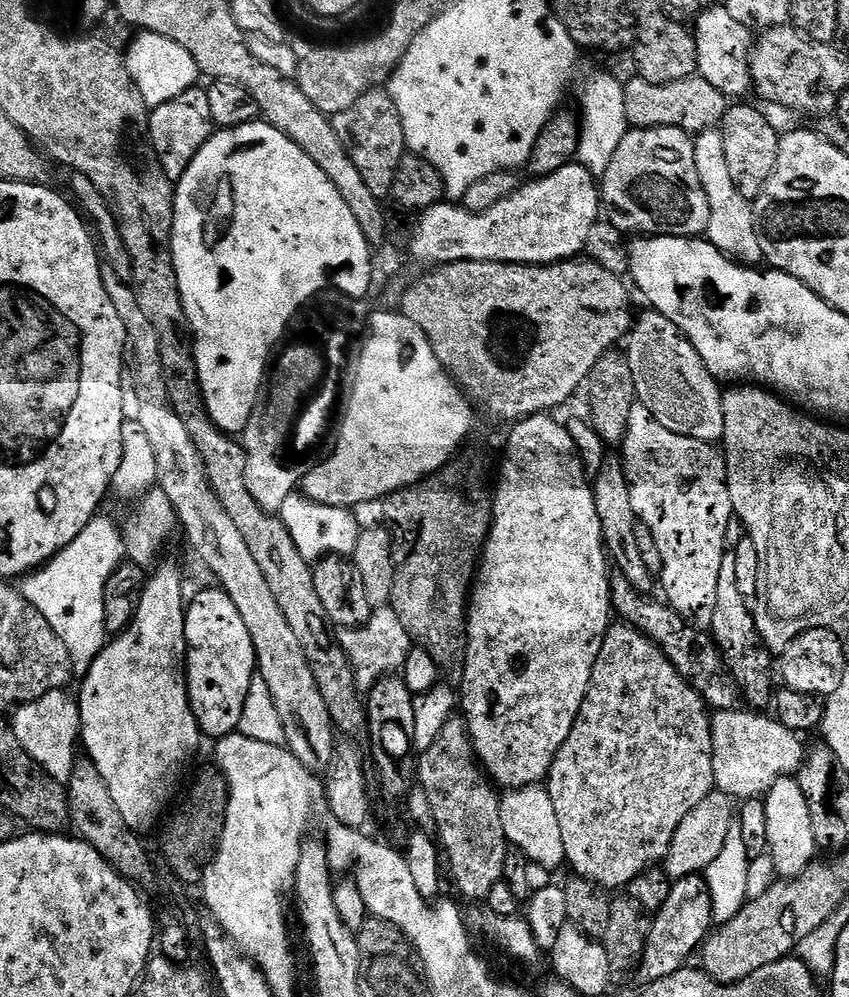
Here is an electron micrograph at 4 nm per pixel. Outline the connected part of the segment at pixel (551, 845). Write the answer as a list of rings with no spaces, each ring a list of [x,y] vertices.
[[[527,784],[525,788],[505,791],[500,796],[500,817],[509,845],[520,855],[551,870],[565,863],[566,846],[562,846],[562,825],[558,823],[558,813],[554,811],[554,802],[550,802],[547,787]]]

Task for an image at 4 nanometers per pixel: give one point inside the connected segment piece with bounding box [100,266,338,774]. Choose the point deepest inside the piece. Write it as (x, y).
(309, 734)

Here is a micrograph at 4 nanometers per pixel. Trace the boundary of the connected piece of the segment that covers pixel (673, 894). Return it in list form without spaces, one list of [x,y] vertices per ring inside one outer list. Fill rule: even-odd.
[[[703,875],[687,876],[675,881],[670,890],[670,898],[666,898],[666,902],[662,902],[662,910],[658,910],[651,917],[646,948],[638,969],[641,981],[666,978],[666,974],[674,974],[685,967],[691,961],[688,959],[691,956],[693,959],[694,953],[708,939],[712,927],[710,890]]]

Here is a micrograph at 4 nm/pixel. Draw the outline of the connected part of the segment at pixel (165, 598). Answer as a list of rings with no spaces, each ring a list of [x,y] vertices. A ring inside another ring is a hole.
[[[157,563],[144,581],[136,602],[136,612],[128,627],[105,643],[88,675],[83,677],[81,684],[84,685],[78,695],[83,751],[84,748],[88,751],[85,752],[87,759],[92,760],[102,778],[106,778],[114,806],[118,806],[122,818],[126,818],[126,826],[141,834],[147,834],[152,824],[159,822],[160,815],[169,811],[168,803],[177,799],[176,787],[202,741],[200,727],[188,701],[185,611],[184,576],[179,566]]]

